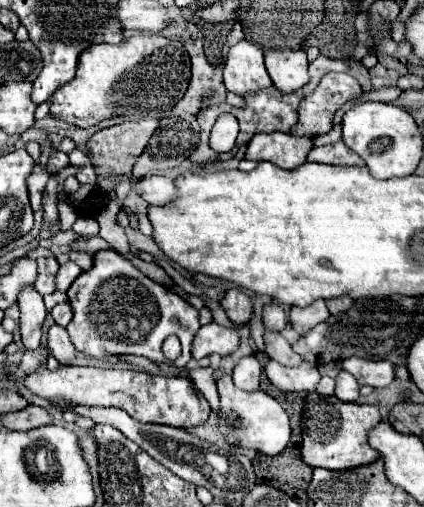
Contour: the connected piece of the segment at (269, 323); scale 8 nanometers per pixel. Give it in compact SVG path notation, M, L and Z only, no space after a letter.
M274 302L264 306L262 320L264 320L266 330L272 330L272 332L280 332L286 326L286 314L284 314L284 310L278 304L274 304Z

